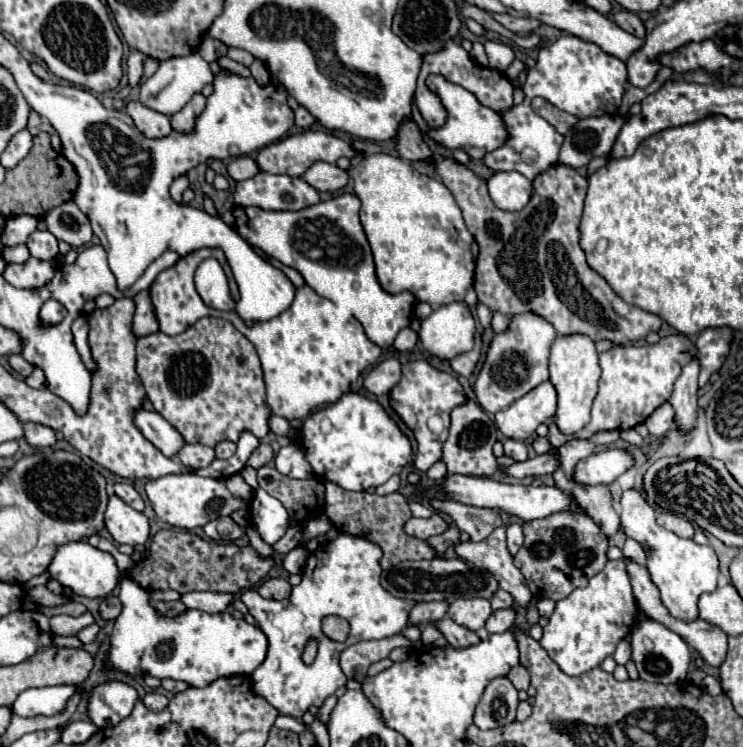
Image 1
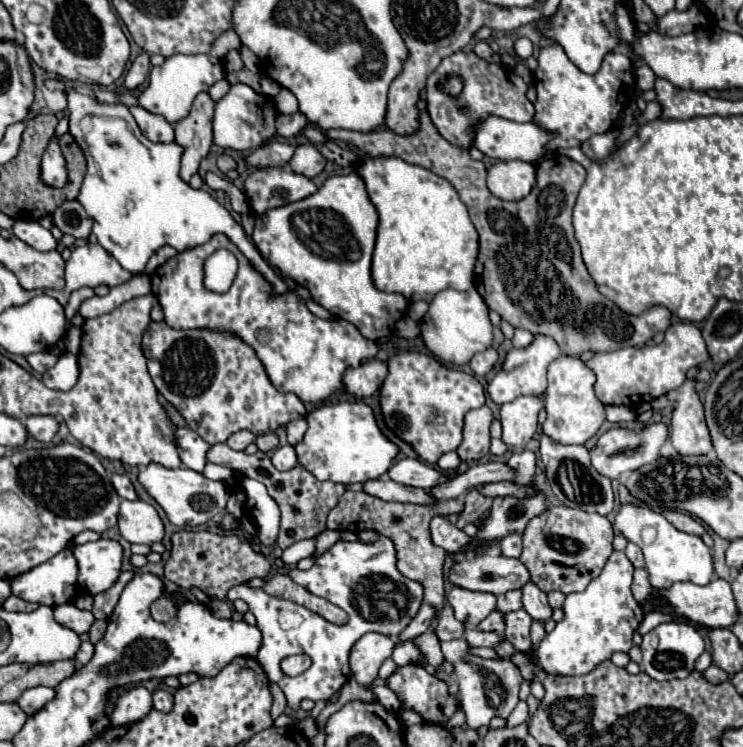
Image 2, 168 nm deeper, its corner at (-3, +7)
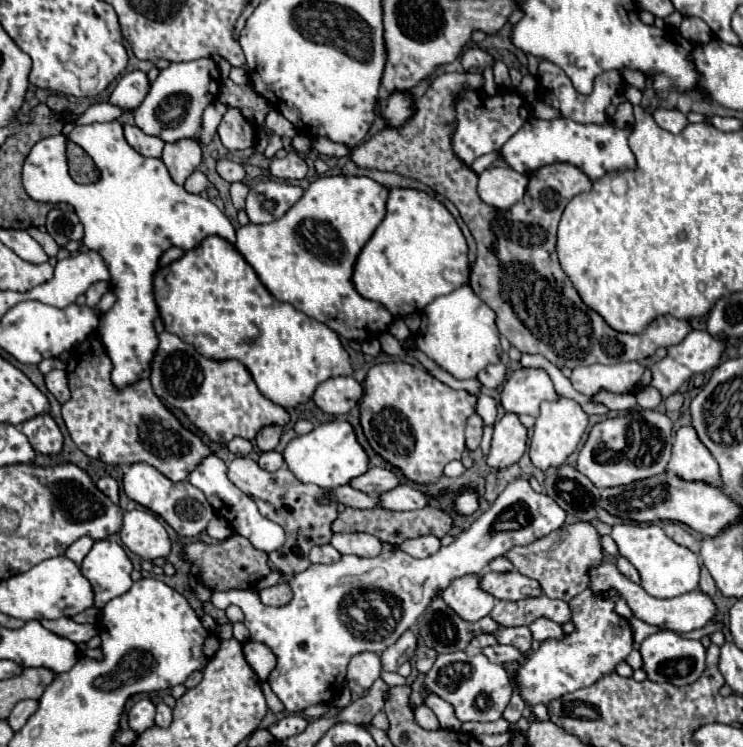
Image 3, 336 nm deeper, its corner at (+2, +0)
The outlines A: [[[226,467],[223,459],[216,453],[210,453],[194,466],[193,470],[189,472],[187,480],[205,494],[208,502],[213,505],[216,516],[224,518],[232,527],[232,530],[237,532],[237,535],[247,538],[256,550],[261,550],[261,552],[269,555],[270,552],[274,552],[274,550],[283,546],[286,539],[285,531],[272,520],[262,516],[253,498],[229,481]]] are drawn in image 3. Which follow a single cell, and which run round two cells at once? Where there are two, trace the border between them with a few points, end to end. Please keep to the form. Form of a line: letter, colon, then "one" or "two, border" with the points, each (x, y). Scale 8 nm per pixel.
A: one

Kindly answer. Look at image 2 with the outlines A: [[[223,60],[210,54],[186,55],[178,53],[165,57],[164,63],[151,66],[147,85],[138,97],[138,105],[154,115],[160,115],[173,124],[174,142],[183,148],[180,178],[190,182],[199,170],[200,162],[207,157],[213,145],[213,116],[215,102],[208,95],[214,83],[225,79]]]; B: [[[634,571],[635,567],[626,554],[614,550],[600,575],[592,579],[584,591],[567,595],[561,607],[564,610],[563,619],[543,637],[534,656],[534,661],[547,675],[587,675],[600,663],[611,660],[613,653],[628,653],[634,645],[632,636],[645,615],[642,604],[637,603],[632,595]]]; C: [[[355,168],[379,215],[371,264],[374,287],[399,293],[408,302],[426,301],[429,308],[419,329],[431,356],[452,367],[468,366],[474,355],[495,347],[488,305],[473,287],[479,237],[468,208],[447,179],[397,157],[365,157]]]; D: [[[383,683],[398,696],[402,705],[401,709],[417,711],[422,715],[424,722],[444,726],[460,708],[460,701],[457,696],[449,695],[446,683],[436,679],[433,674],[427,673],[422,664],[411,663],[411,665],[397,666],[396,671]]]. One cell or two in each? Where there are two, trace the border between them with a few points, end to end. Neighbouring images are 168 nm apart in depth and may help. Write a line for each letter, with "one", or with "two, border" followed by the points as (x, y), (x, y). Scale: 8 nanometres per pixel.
A: two, border (206, 92), (200, 92), (192, 102), (189, 112), (173, 124)
B: one
C: two, border (473, 287), (465, 290), (458, 290), (456, 288), (440, 290), (429, 303)
D: one

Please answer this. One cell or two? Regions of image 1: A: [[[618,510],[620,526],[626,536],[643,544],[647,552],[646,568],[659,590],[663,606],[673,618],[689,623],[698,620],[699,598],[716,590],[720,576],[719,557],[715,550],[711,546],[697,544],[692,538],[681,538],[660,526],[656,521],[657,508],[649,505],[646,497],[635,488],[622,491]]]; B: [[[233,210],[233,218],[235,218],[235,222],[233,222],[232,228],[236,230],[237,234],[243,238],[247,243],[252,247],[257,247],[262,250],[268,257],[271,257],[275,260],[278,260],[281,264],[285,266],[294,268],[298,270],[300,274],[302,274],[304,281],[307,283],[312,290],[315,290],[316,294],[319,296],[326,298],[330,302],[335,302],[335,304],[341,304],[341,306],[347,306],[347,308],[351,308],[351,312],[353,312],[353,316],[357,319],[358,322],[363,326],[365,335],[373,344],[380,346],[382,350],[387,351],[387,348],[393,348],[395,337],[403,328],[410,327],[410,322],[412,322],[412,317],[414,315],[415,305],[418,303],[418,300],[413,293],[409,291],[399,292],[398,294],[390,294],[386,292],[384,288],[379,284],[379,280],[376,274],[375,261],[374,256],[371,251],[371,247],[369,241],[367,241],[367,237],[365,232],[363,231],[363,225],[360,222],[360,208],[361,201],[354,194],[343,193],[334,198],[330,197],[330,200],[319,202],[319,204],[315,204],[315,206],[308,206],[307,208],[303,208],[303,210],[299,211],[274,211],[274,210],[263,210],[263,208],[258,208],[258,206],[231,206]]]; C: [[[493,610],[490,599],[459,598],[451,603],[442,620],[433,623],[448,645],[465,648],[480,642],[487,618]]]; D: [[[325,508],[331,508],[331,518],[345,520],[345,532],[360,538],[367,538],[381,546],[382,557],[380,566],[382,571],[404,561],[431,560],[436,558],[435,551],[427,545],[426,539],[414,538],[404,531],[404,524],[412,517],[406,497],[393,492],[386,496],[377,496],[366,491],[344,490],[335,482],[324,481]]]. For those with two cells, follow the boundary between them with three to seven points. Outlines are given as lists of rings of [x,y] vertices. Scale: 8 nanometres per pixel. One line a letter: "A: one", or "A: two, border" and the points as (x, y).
A: one
B: one
C: two, border (446, 616), (462, 625), (478, 633)
D: one

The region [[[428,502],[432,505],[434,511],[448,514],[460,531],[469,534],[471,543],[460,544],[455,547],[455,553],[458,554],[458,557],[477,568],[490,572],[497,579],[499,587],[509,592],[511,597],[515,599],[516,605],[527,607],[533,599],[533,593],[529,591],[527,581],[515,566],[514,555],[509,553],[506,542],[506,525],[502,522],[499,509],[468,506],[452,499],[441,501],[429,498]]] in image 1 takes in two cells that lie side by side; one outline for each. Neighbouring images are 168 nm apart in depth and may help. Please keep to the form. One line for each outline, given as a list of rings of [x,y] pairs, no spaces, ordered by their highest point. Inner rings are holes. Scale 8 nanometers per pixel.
[[[429,498],[428,502],[434,511],[448,514],[460,531],[467,532],[471,544],[481,543],[493,529],[504,525],[499,509],[468,506],[452,499]]]
[[[505,524],[493,529],[481,543],[456,545],[455,553],[471,565],[490,572],[499,587],[515,599],[516,605],[527,607],[533,599],[527,581],[514,564],[514,555],[507,548]]]

